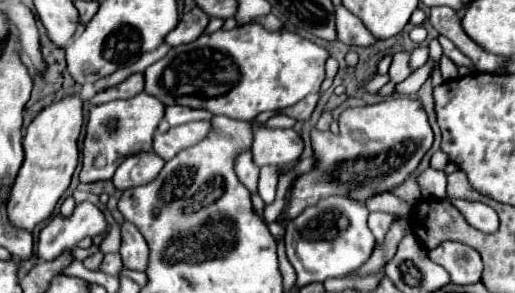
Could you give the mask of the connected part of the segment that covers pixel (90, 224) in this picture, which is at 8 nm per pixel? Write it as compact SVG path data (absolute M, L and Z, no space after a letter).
M78 203L70 217L54 217L38 235L34 255L40 261L54 261L60 253L72 249L80 239L104 233L108 227L104 213L92 203Z

